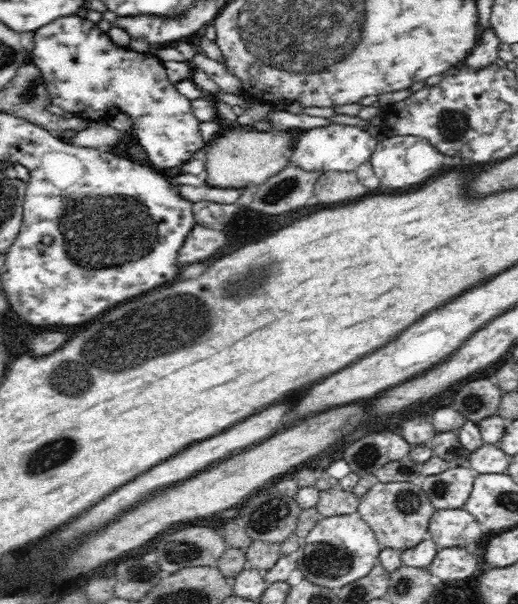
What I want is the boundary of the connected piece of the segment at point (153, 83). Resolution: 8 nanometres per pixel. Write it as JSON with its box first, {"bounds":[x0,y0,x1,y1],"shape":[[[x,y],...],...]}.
{"bounds":[29,17,205,167],"shape":[[[61,17],[39,27],[34,32],[34,48],[29,61],[40,70],[42,80],[50,96],[50,104],[74,114],[75,121],[108,122],[119,114],[126,114],[133,123],[132,132],[144,149],[148,159],[158,167],[179,167],[192,155],[205,146],[201,136],[199,119],[194,116],[191,99],[182,95],[166,76],[163,61],[155,55],[142,55],[128,51],[113,43],[108,33],[84,17]]]}

